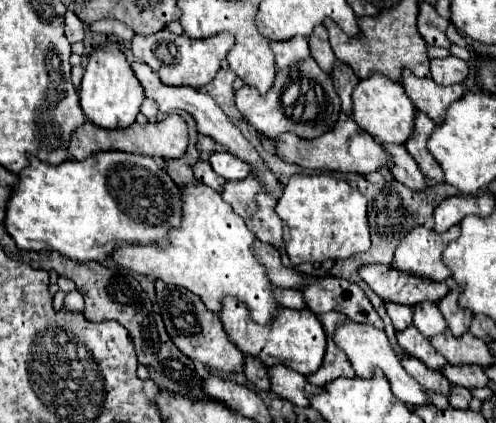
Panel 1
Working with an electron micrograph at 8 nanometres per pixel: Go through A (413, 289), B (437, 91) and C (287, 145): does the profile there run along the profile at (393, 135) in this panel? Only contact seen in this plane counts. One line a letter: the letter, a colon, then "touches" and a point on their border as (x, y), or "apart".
A: apart
B: touches (407, 95)
C: touches (365, 130)

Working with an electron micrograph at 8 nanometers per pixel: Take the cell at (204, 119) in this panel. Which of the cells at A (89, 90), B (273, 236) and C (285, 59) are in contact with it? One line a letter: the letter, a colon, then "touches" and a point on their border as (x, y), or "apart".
A: touches (137, 78)
B: touches (263, 187)
C: apart

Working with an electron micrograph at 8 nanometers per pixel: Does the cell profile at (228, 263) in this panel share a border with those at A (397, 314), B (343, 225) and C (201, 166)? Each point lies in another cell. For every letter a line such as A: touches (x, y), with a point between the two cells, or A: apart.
A: apart
B: apart
C: touches (207, 185)

